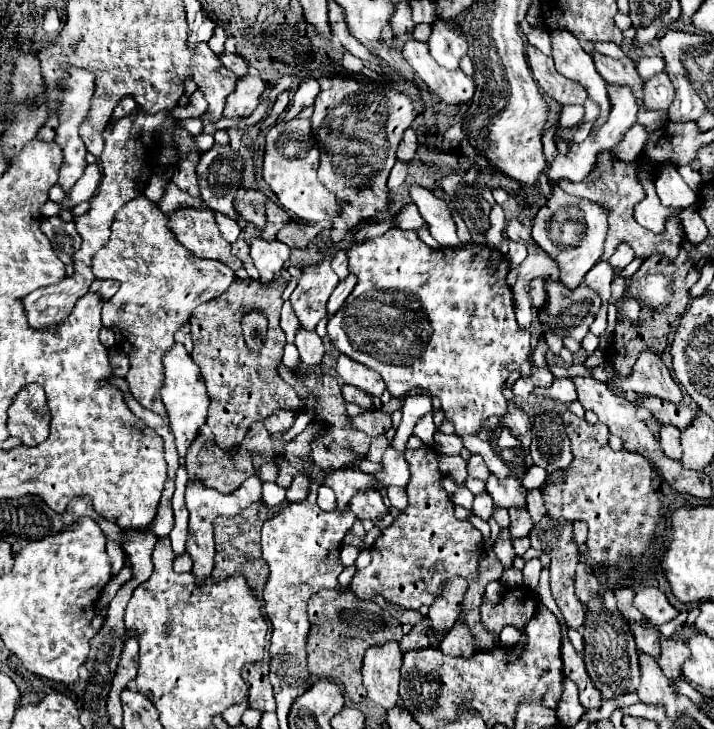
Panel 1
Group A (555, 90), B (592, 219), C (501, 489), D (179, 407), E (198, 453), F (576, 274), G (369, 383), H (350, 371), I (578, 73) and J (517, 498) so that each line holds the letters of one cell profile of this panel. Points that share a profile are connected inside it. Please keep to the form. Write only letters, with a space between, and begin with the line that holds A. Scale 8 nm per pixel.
A
B F
C J
D
E
G H
I

